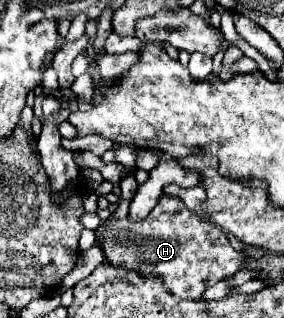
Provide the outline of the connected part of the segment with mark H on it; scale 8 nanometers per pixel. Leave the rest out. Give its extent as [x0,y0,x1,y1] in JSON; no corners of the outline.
[94,194,242,300]

